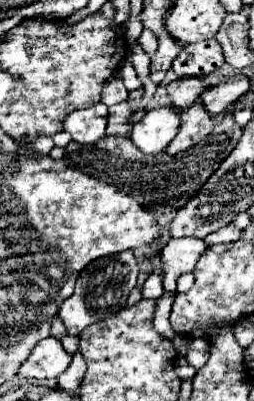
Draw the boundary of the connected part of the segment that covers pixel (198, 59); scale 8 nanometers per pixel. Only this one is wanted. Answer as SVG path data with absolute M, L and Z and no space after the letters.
M201 40L195 42L193 46L185 46L175 62L173 70L179 78L189 78L189 76L207 76L215 70L219 70L225 64L223 54L219 50L217 40Z

